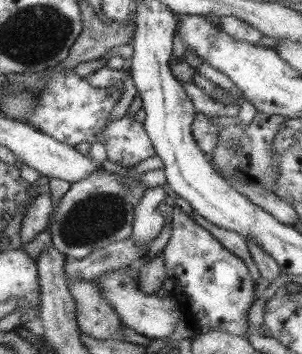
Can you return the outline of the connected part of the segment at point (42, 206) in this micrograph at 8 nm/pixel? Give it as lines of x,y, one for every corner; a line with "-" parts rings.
46,188
31,201
26,208
24,218
21,222
21,246
25,245
25,243
29,243
37,233
45,229
45,225
48,223
48,216
52,211
52,205
51,197
49,197

